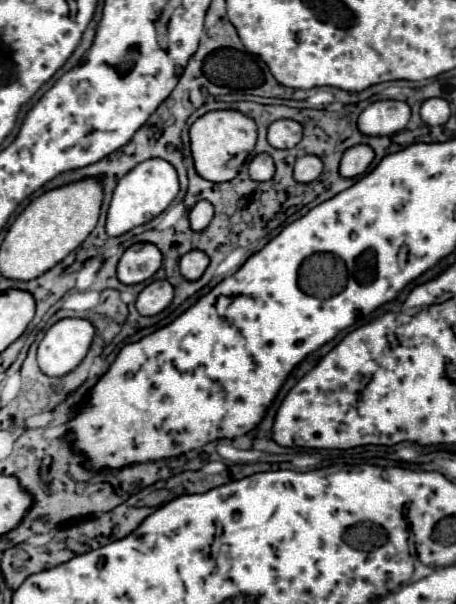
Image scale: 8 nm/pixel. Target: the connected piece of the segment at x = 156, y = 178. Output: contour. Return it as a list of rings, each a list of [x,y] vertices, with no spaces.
[[[150,158],[148,162],[140,162],[140,166],[132,168],[114,190],[106,218],[106,232],[110,236],[120,236],[140,224],[150,222],[168,208],[168,204],[176,198],[176,194],[178,194],[178,174],[170,162],[164,162],[162,158]]]

